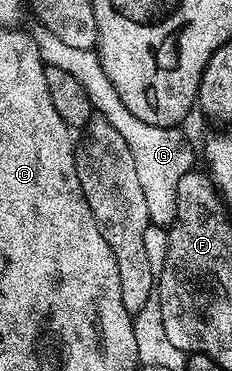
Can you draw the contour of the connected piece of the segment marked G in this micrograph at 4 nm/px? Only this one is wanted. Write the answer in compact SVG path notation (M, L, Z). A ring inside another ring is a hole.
M42 26L34 32L34 36L44 64L65 69L65 73L73 73L73 78L84 87L85 93L89 93L92 108L103 115L105 121L109 121L109 125L113 125L113 129L121 133L125 145L129 145L129 153L133 153L133 165L137 165L137 178L141 181L141 190L145 193L145 209L149 209L150 226L170 228L177 213L177 185L181 177L185 177L185 173L193 170L190 141L182 135L179 127L158 127L145 125L145 121L137 121L137 117L133 117L133 113L125 109L125 101L117 97L117 89L113 89L94 50L73 49Z

